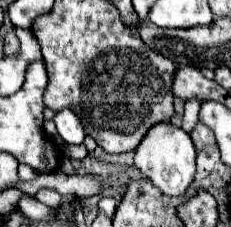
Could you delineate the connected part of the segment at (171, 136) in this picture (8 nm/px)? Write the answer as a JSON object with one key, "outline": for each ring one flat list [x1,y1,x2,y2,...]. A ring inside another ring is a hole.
{"outline":[[161,122,145,134,141,144,135,150,135,166,143,172,145,178,153,180,161,192,167,192,169,196,183,194,189,184,193,182,195,172,195,146,187,132,173,126,171,122]]}

